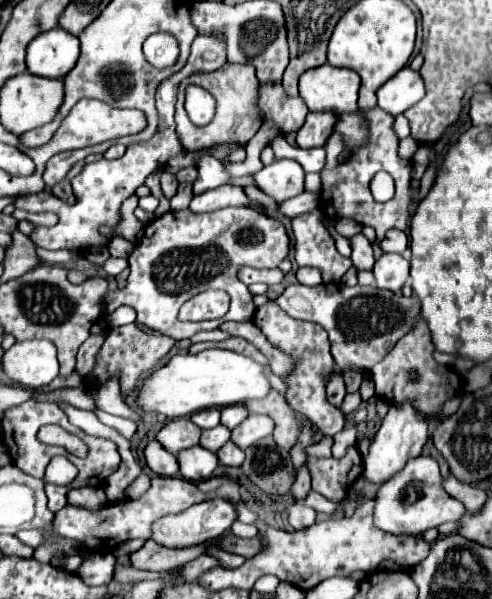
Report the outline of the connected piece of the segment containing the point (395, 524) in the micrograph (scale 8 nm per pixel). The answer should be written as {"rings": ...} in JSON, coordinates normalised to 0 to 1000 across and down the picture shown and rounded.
{"rings":[[[866,761],[833,768],[817,788],[780,805],[760,831],[760,878],[789,891],[858,891],[898,871],[919,871],[943,858],[939,838],[915,831],[894,811],[890,771]]]}

